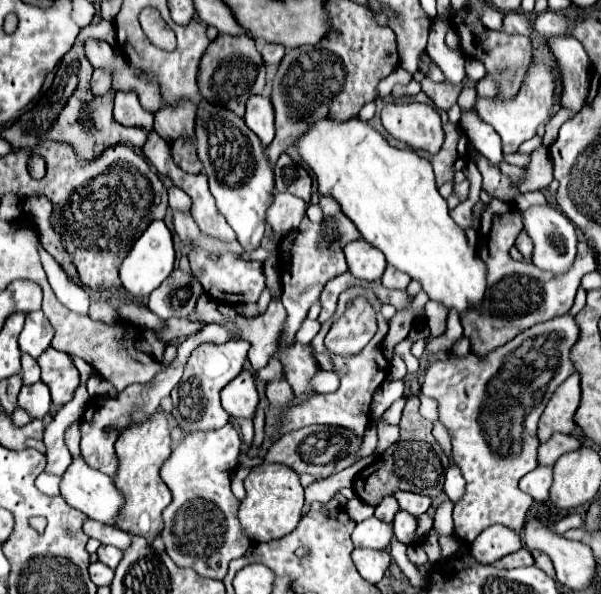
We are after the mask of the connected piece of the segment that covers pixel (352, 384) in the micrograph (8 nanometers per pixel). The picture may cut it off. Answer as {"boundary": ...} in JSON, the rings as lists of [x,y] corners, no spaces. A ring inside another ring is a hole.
{"boundary":[[[377,299],[377,333],[371,339],[371,343],[357,355],[349,355],[347,357],[332,356],[332,361],[335,361],[335,373],[341,377],[341,385],[335,393],[329,395],[321,395],[315,393],[313,397],[309,397],[307,401],[293,405],[285,411],[283,419],[281,419],[281,429],[279,433],[289,433],[295,431],[299,427],[311,425],[311,423],[325,423],[325,425],[341,425],[345,429],[351,429],[359,435],[363,435],[367,423],[369,423],[369,405],[371,405],[371,395],[373,395],[373,377],[381,371],[381,361],[383,361],[383,373],[387,373],[387,361],[381,355],[381,341],[387,335],[387,321],[381,315],[381,301]]]}

